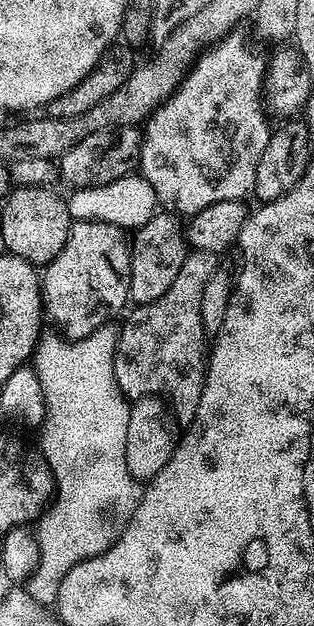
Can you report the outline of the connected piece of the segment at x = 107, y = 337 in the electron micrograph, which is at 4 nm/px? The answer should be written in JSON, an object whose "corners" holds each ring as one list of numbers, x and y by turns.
{"corners":[[100,324,87,334,84,338,75,338,68,340,66,337,58,338,57,335,51,334,40,337,39,344,35,348,33,355,33,369,40,381,41,392,44,398,44,412,46,417,43,419,41,429,38,431,39,442,37,441,38,449,41,451,43,459,49,464,51,474,55,478,55,496,50,507,43,512,43,517,38,519,37,533,39,536,39,547,41,548,41,556,39,563,35,569,35,575,29,579,30,585,35,585,34,593,36,595,44,594,47,600,54,599,61,580,69,572,69,568,73,568,79,562,83,562,86,558,92,558,98,554,104,554,111,543,115,539,123,535,123,530,127,526,127,521,133,516,133,512,137,508,141,497,141,482,131,477,129,468,126,467,126,433,129,429,129,414,130,405,129,399,123,395,121,388,115,379,115,347,117,345,117,330,113,325]]}

